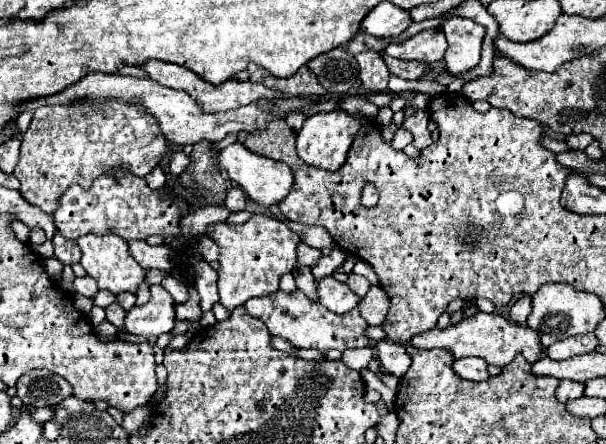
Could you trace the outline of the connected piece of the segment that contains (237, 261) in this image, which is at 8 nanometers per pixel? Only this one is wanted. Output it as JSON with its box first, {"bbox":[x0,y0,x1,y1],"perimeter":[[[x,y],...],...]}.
{"bbox":[210,215,300,311],"perimeter":[[[256,215],[250,217],[250,221],[246,221],[244,225],[236,227],[228,223],[216,223],[212,225],[210,237],[220,247],[218,293],[220,293],[220,303],[228,311],[232,311],[238,305],[244,305],[252,297],[276,293],[280,277],[284,273],[292,273],[296,267],[296,247],[300,239],[276,217]]]}

